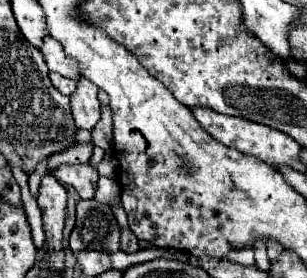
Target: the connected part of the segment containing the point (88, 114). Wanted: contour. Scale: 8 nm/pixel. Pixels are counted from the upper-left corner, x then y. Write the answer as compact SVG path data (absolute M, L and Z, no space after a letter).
M80 79L76 83L76 93L70 95L70 101L78 129L94 129L94 125L100 121L100 103L96 99L96 93L98 87L92 81Z

